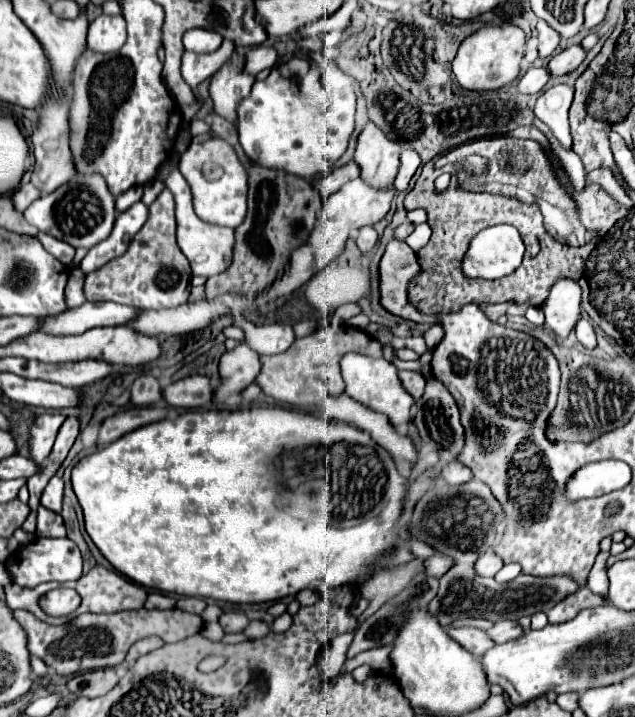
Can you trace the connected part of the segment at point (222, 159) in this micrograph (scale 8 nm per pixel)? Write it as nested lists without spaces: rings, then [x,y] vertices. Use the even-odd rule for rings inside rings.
[[[214,138],[202,144],[192,142],[188,150],[180,156],[180,172],[192,188],[194,210],[202,220],[230,228],[238,228],[244,222],[248,192],[246,170],[242,168],[242,162],[226,140]]]

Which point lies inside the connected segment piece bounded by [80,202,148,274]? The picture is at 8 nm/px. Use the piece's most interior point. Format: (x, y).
(128, 223)

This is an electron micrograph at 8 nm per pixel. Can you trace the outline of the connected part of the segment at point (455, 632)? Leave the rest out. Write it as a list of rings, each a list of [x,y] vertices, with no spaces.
[[[450,628],[448,634],[474,656],[484,656],[486,650],[496,646],[496,642],[486,632],[476,628]]]

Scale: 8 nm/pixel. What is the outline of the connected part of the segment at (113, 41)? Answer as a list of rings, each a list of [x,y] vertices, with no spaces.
[[[100,14],[88,28],[88,46],[94,52],[114,52],[126,42],[126,20]]]

